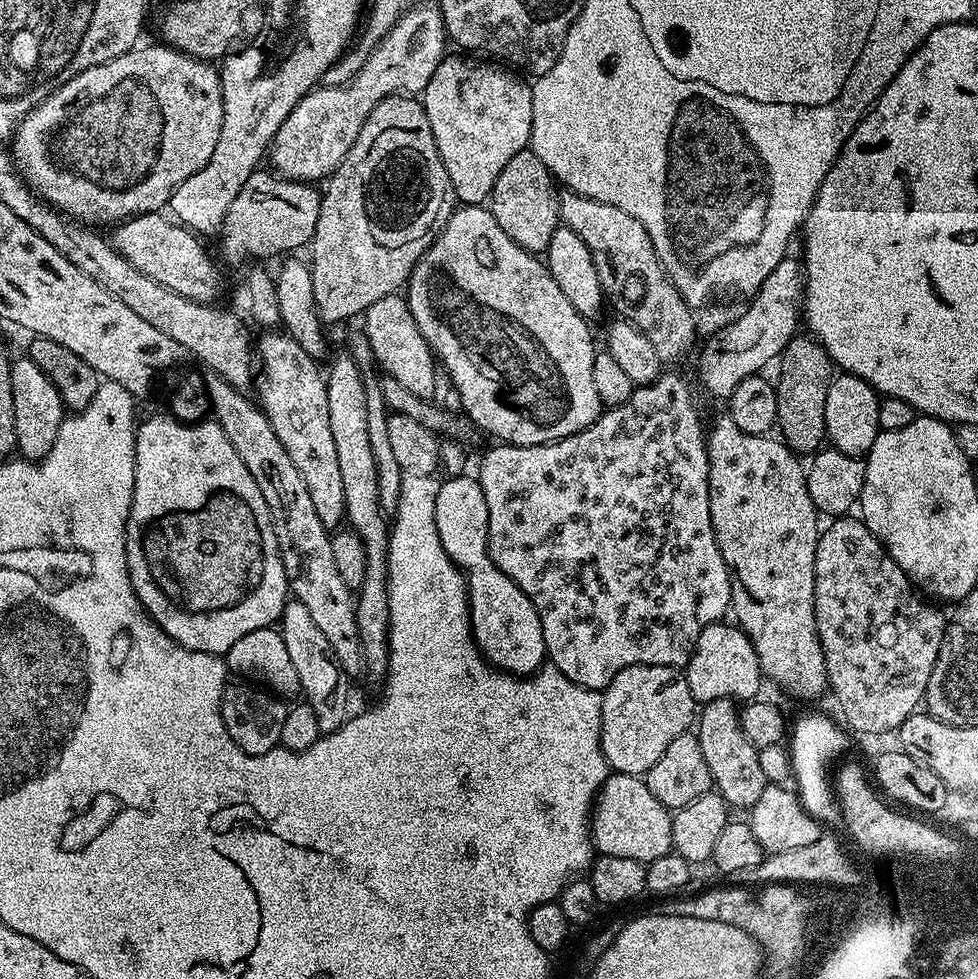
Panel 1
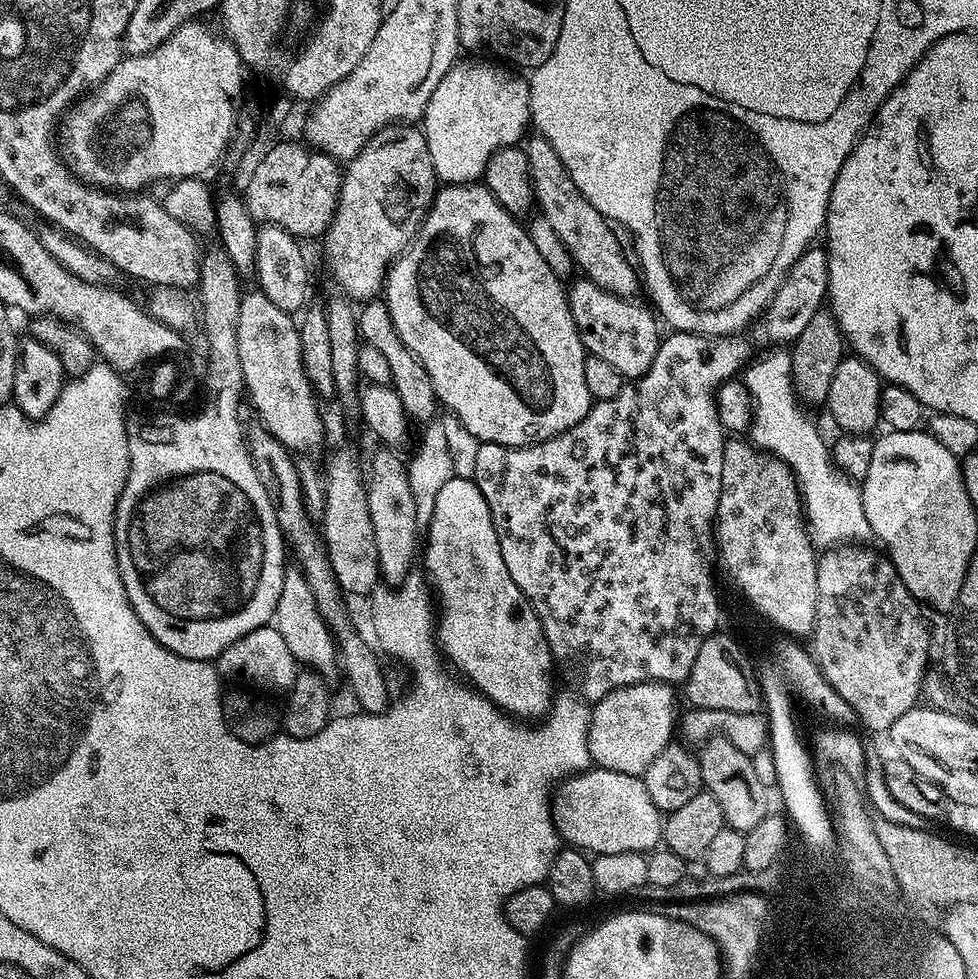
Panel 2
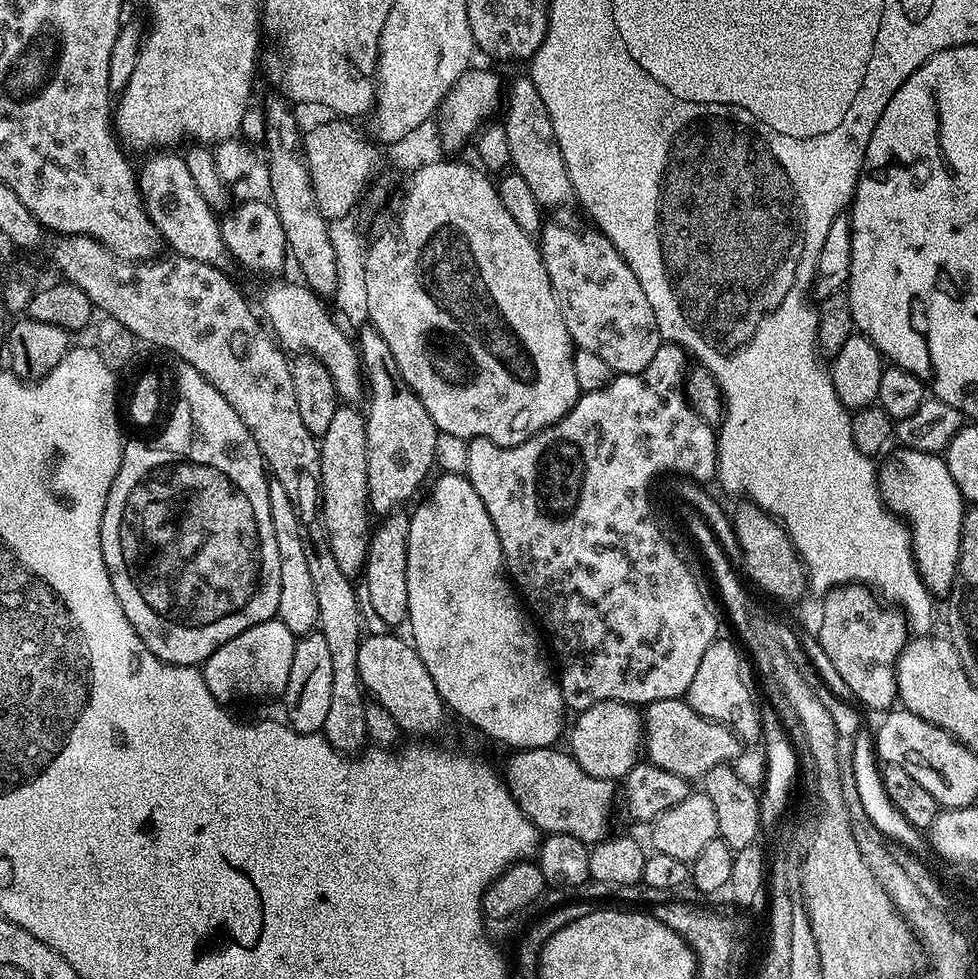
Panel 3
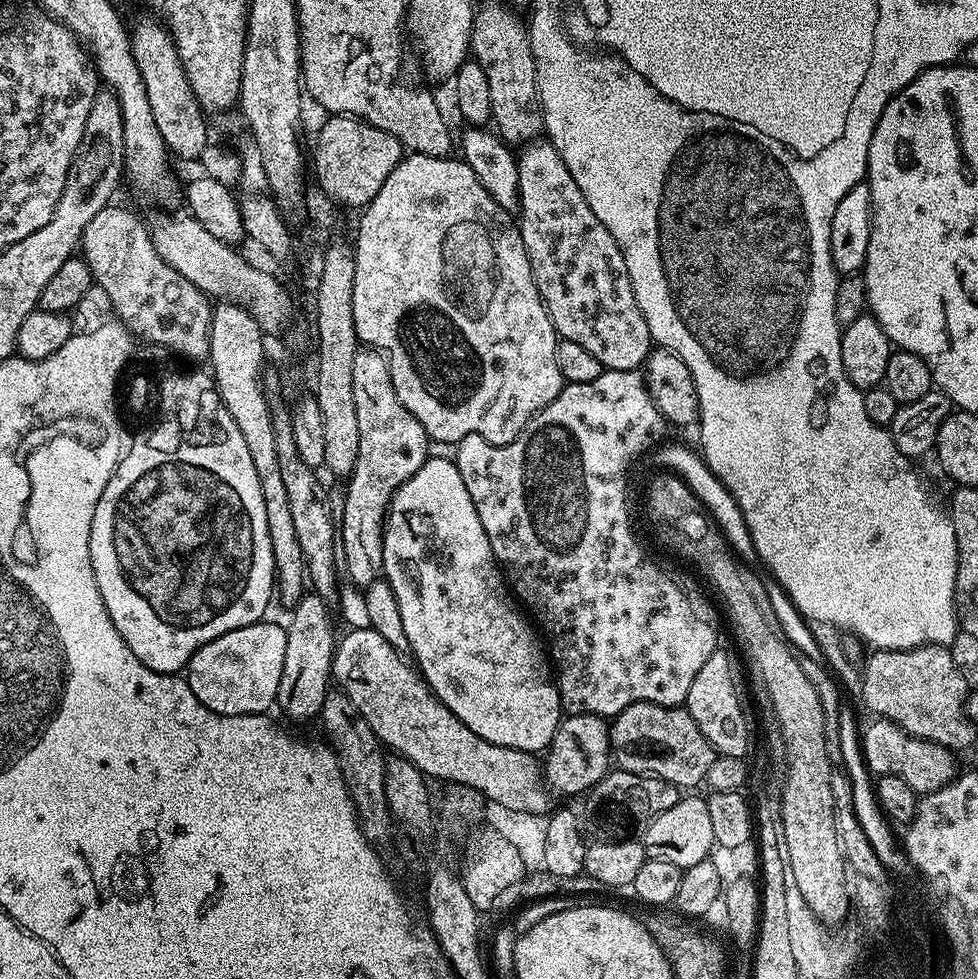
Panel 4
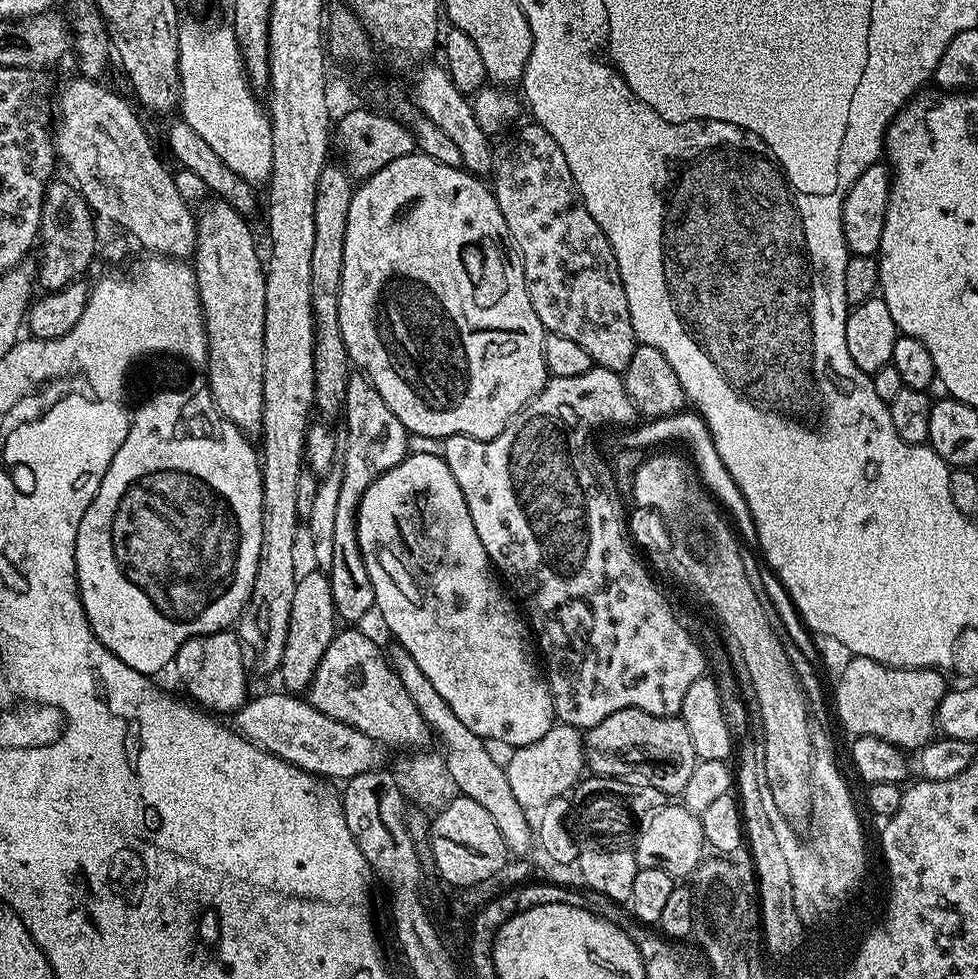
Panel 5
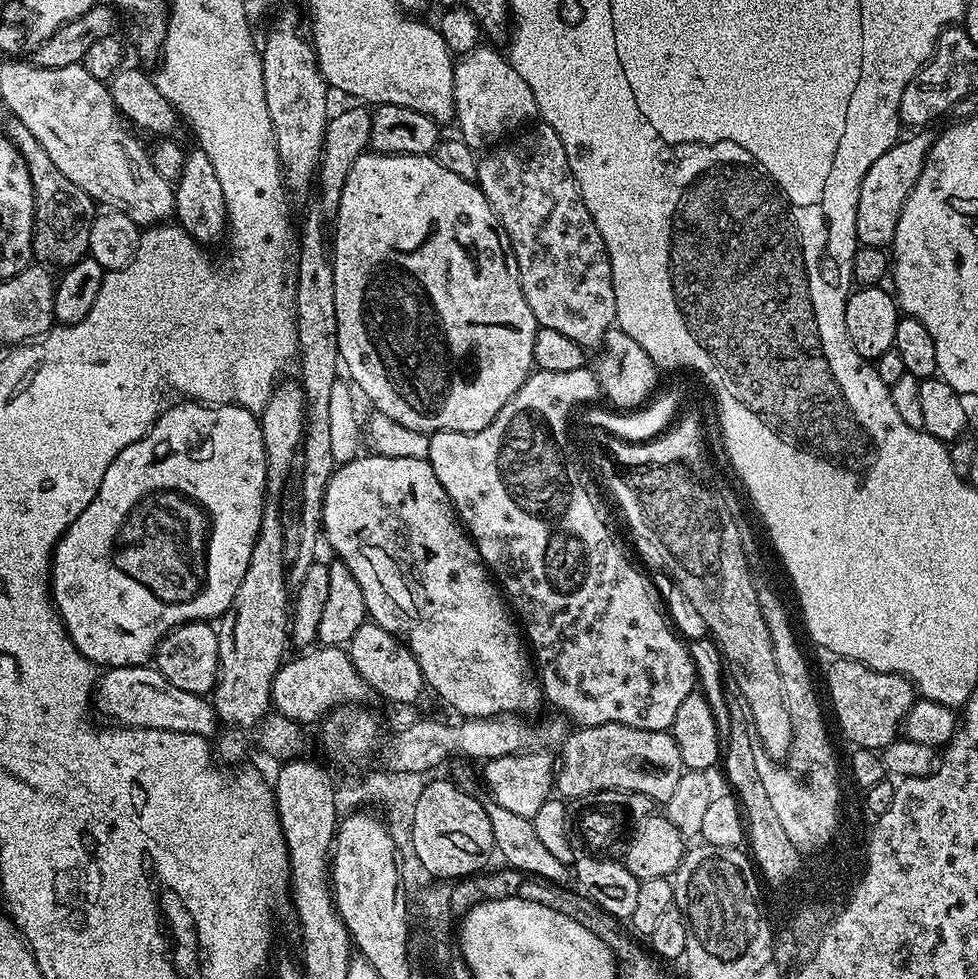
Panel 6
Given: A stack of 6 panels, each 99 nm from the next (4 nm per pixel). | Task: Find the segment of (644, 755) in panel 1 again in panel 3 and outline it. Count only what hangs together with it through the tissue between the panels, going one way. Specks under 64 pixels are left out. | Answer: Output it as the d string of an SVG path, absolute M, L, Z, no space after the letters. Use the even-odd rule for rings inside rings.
M607 700L590 706L575 719L573 724L571 721L570 731L567 733L569 736L566 748L578 762L578 766L582 766L582 770L594 778L613 782L623 781L625 774L642 756L644 722L641 709L635 704Z

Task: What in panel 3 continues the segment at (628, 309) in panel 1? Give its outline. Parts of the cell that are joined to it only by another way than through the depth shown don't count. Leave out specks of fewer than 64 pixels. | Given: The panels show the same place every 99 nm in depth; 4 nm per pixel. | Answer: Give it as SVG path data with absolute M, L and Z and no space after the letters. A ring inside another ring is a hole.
M524 74L509 88L507 85L506 95L502 100L503 112L502 123L506 146L510 150L511 167L522 178L526 178L526 186L537 204L541 209L548 210L573 203L572 183L568 177L566 162L562 158L562 150L558 146L558 138L554 134L554 122L550 122L546 102L542 102L542 94L538 94L538 86L534 86L531 75Z

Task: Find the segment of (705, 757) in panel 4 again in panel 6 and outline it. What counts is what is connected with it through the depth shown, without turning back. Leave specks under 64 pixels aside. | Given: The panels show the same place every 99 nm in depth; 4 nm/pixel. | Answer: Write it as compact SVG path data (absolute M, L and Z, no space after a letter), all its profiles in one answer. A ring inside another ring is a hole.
M625 724L577 727L572 731L559 745L554 788L561 797L575 798L619 788L622 792L646 794L654 802L666 802L686 771L671 731L640 730Z

